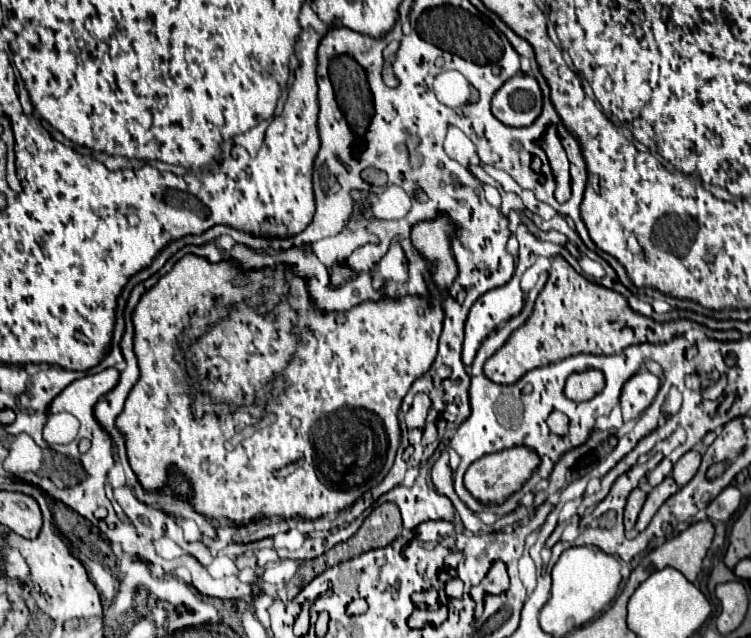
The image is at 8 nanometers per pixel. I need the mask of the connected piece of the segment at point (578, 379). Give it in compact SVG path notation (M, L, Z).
M595 369L581 371L567 379L565 395L571 401L587 401L587 399L593 399L599 391L603 391L603 383L605 383L605 377L601 371L595 371Z

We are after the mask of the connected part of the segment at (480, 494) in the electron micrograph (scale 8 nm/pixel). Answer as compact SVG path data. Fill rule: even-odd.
M529 447L503 449L499 453L491 453L471 463L465 473L465 487L477 501L485 505L501 505L531 479L537 467L539 467L539 455L535 455L535 451L531 451Z

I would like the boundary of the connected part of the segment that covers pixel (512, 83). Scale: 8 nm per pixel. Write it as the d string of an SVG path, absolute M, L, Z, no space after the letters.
M517 73L493 95L493 115L509 127L527 127L541 113L541 89L533 75Z

